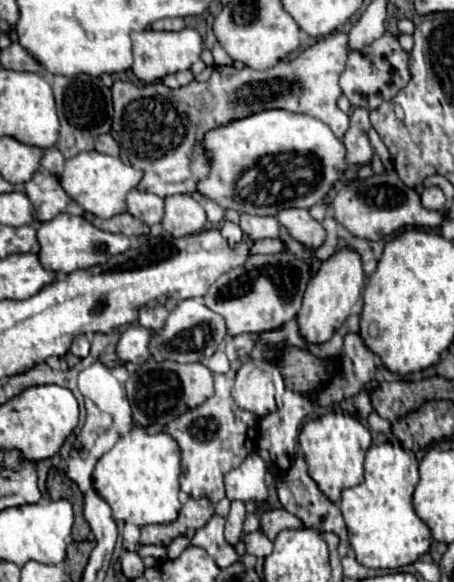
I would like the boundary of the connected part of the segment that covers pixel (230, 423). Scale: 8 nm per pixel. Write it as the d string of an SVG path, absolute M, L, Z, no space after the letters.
M214 375L214 395L166 425L166 431L180 443L182 449L180 489L194 499L208 497L212 503L224 499L224 475L230 469L240 467L246 456L256 449L258 417L236 407L232 399L232 385L234 381L230 377Z

